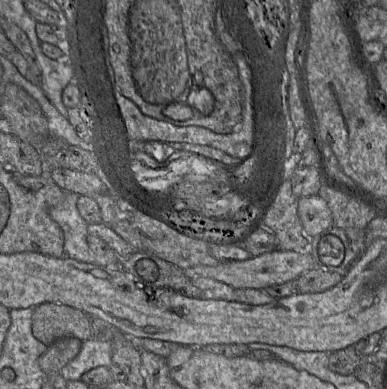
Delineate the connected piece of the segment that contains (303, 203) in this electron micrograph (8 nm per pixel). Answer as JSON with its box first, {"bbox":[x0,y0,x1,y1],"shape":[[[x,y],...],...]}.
{"bbox":[298,194,333,238],"shape":[[[318,194],[298,199],[298,216],[308,238],[313,238],[333,226],[332,213]]]}

